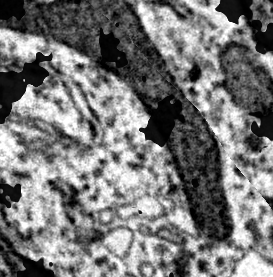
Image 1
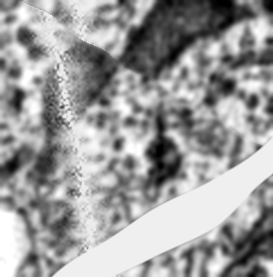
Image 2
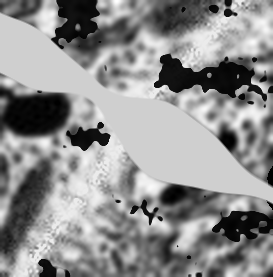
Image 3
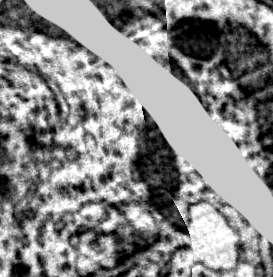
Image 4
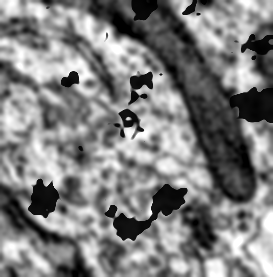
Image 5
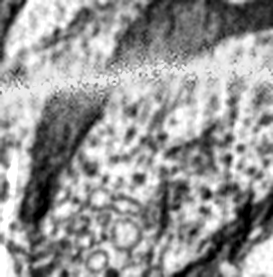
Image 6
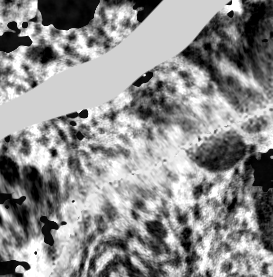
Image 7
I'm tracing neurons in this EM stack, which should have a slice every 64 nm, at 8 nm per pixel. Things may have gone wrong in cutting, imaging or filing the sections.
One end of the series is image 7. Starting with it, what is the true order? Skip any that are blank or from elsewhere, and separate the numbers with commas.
7, 3, 4, 5, 1, 6, 2

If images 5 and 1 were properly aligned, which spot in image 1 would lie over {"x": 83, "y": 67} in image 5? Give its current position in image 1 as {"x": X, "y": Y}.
{"x": 69, "y": 104}

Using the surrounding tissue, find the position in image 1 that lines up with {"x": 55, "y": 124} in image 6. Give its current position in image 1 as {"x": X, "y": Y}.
{"x": 196, "y": 137}

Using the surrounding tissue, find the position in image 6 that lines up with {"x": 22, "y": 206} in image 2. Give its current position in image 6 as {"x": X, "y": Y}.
{"x": 12, "y": 242}

